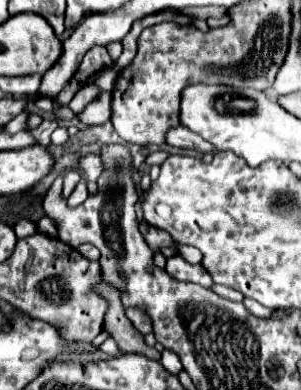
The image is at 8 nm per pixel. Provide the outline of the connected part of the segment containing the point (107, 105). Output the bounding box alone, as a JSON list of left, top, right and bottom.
[77,92,112,126]

